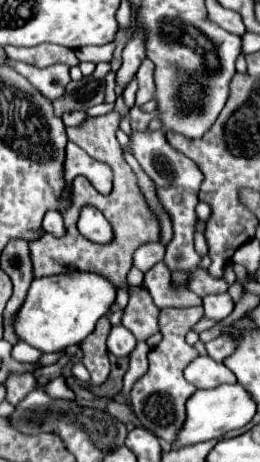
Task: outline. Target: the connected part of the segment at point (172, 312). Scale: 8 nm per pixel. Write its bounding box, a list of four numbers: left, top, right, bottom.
[131,306,203,442]

